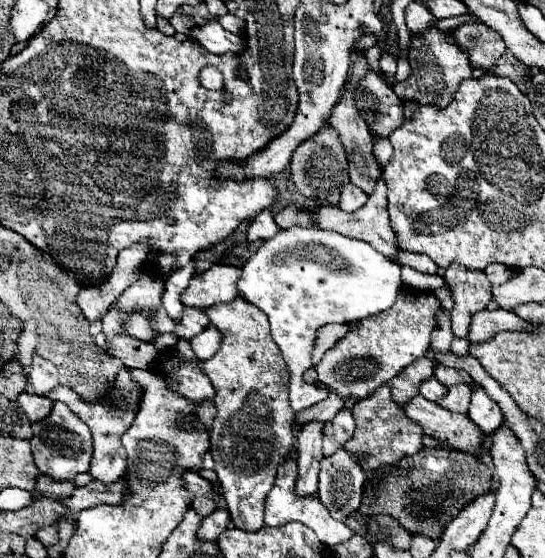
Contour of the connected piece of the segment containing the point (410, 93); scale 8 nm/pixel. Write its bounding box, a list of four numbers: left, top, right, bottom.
[394,25,472,107]

